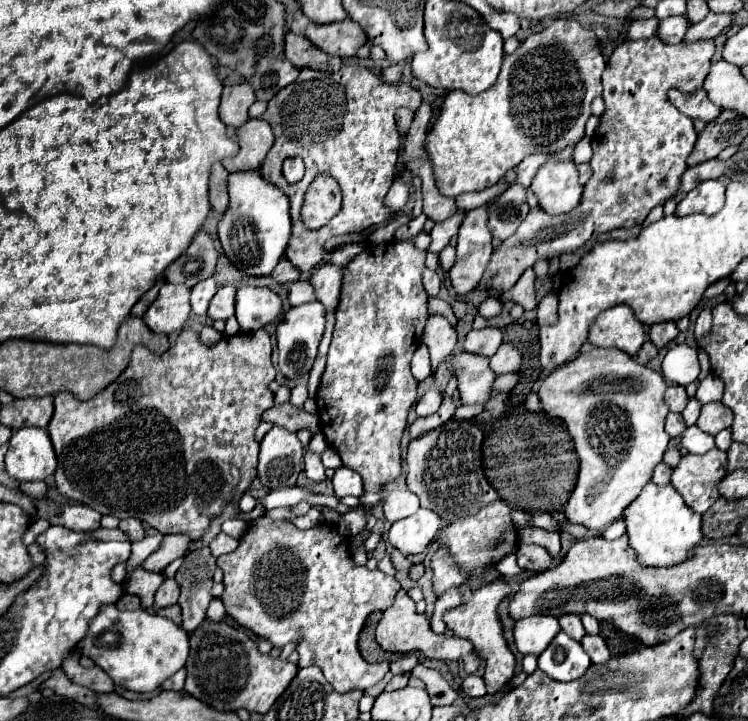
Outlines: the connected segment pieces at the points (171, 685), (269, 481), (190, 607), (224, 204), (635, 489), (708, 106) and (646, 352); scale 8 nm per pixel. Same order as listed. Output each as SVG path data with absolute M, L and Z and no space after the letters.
M183 667L170 678L168 678L161 686L163 690L181 691L184 687L186 679L186 668Z
M274 426L260 442L258 480L268 490L296 486L296 478L302 470L304 448L294 432L282 426Z
M208 546L192 550L184 556L180 570L176 572L176 582L180 586L182 606L182 628L192 632L204 618L208 602L212 600L212 574L216 570L216 558L210 554Z
M214 162L212 164L212 170L210 170L210 204L216 212L224 214L226 208L228 208L228 190L226 190L226 178L228 178L228 172L224 170L224 166L220 162Z
M594 348L586 354L578 354L574 360L558 366L542 382L538 390L542 412L564 422L580 460L576 488L572 490L572 496L566 504L566 518L572 524L582 524L592 530L604 530L616 518L620 518L624 508L652 478L652 472L662 462L670 440L664 430L664 418L670 412L668 404L664 402L664 390L666 382L658 372L634 362L628 354L616 348Z
M672 90L670 92L670 102L682 114L686 114L688 118L692 118L696 132L702 132L704 126L708 122L712 122L720 114L720 108L708 100L708 96L706 96L704 90L696 90L692 94L684 94L684 92Z
M646 340L644 342L644 346L638 350L638 354L634 356L638 362L642 362L642 364L646 364L646 362L650 362L652 358L656 358L656 354L658 354L658 350L656 350L656 346L650 342L650 340Z

